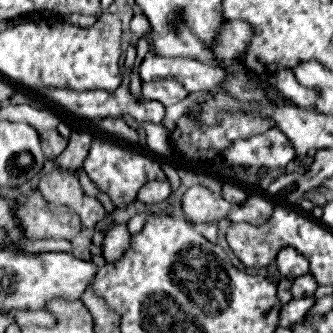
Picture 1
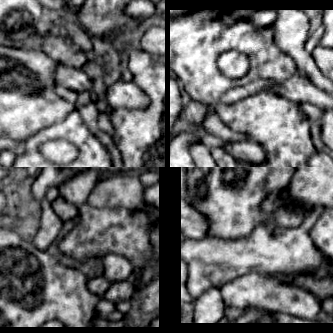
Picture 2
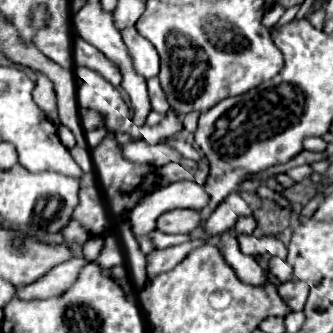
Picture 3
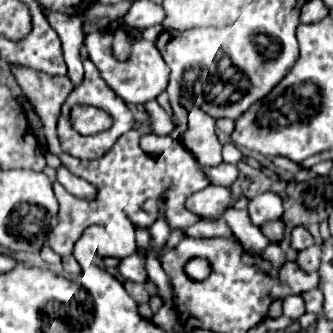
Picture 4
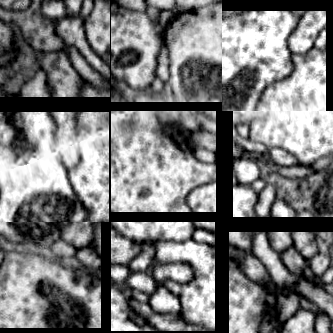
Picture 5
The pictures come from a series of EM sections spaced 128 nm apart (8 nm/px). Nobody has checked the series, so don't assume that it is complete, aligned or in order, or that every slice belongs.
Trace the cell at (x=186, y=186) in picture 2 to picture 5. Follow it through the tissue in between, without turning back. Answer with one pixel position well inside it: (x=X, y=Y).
(x=219, y=56)

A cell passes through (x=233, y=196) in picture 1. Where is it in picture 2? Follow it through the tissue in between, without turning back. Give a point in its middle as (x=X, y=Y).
(x=68, y=213)

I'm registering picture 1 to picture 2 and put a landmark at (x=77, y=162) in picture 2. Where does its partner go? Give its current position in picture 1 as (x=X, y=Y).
(x=83, y=320)

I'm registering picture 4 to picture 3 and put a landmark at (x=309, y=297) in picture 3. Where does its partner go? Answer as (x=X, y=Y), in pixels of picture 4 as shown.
(x=317, y=276)

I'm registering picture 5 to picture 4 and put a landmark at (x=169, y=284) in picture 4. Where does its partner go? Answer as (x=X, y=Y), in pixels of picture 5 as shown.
(x=163, y=291)

